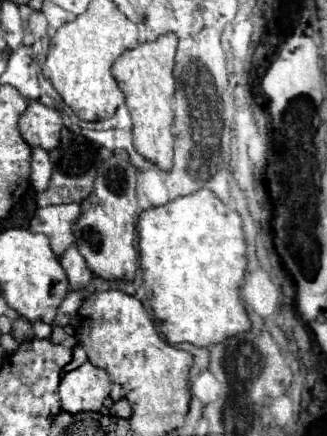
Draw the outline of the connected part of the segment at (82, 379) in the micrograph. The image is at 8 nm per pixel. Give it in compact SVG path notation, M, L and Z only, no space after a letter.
M88 360L78 366L76 370L70 370L62 376L60 380L60 386L58 386L58 394L62 398L62 410L64 412L70 412L70 414L78 414L80 410L100 410L100 412L106 412L106 408L102 406L104 398L110 394L110 378L104 370L92 366Z

